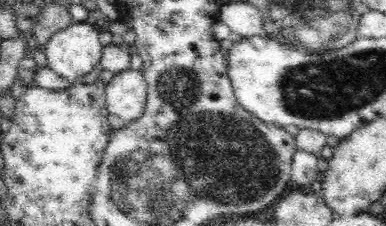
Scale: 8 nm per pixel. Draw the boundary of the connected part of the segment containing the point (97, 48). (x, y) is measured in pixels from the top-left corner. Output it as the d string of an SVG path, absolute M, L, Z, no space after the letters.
M76 22L64 30L51 34L43 46L47 65L70 84L82 82L84 76L94 70L94 65L100 60L103 46L99 37L98 30L87 22Z

